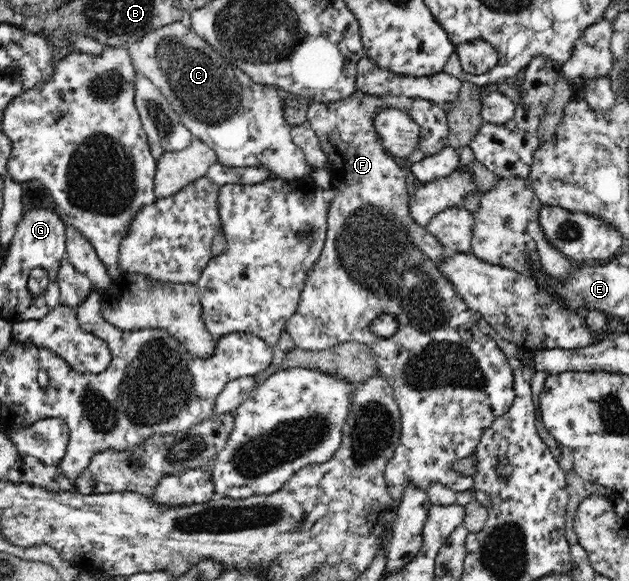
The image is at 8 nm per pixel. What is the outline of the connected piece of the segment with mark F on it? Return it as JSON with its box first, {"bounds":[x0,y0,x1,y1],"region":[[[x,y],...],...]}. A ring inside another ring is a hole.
{"bounds":[284,91,515,501],"region":[[[355,91],[351,96],[346,97],[346,99],[328,103],[314,102],[309,106],[306,115],[307,121],[310,123],[318,138],[320,138],[322,149],[328,154],[328,158],[332,160],[332,167],[329,168],[329,171],[332,172],[330,192],[328,195],[330,207],[328,207],[326,241],[324,249],[322,250],[322,255],[318,257],[318,261],[316,261],[312,266],[312,269],[310,269],[308,278],[304,284],[300,302],[298,302],[297,311],[290,319],[288,319],[284,330],[294,339],[295,348],[302,350],[324,351],[339,344],[356,342],[357,344],[368,346],[370,352],[374,354],[379,373],[392,386],[395,402],[398,404],[402,421],[398,447],[396,447],[393,456],[386,464],[384,472],[389,496],[394,501],[401,499],[403,491],[405,490],[405,485],[408,482],[412,482],[414,486],[418,486],[418,488],[424,491],[434,482],[440,482],[442,485],[446,485],[456,492],[472,490],[473,478],[452,470],[452,465],[459,459],[472,456],[484,430],[487,430],[488,427],[494,423],[494,419],[504,416],[506,411],[510,409],[510,406],[515,399],[514,372],[509,364],[510,359],[499,349],[499,346],[497,345],[498,335],[496,330],[492,329],[492,326],[488,325],[488,345],[486,345],[486,341],[482,341],[482,343],[476,343],[476,341],[474,341],[474,317],[481,318],[481,316],[474,311],[471,311],[470,308],[466,306],[466,302],[464,302],[464,299],[456,292],[454,285],[450,284],[450,282],[448,282],[440,273],[437,264],[427,255],[424,255],[419,248],[409,240],[409,235],[407,235],[407,223],[412,222],[413,217],[409,212],[410,196],[408,196],[406,174],[403,167],[396,164],[394,158],[388,156],[388,153],[386,152],[387,149],[381,144],[381,139],[378,137],[373,124],[374,116],[378,115],[382,109],[392,106],[386,104],[386,101],[384,101],[382,96],[370,95],[360,91]],[[384,313],[394,315],[399,322],[398,331],[396,331],[392,337],[388,337],[389,339],[374,335],[370,329],[372,321],[374,321],[378,315],[384,315]]]}

